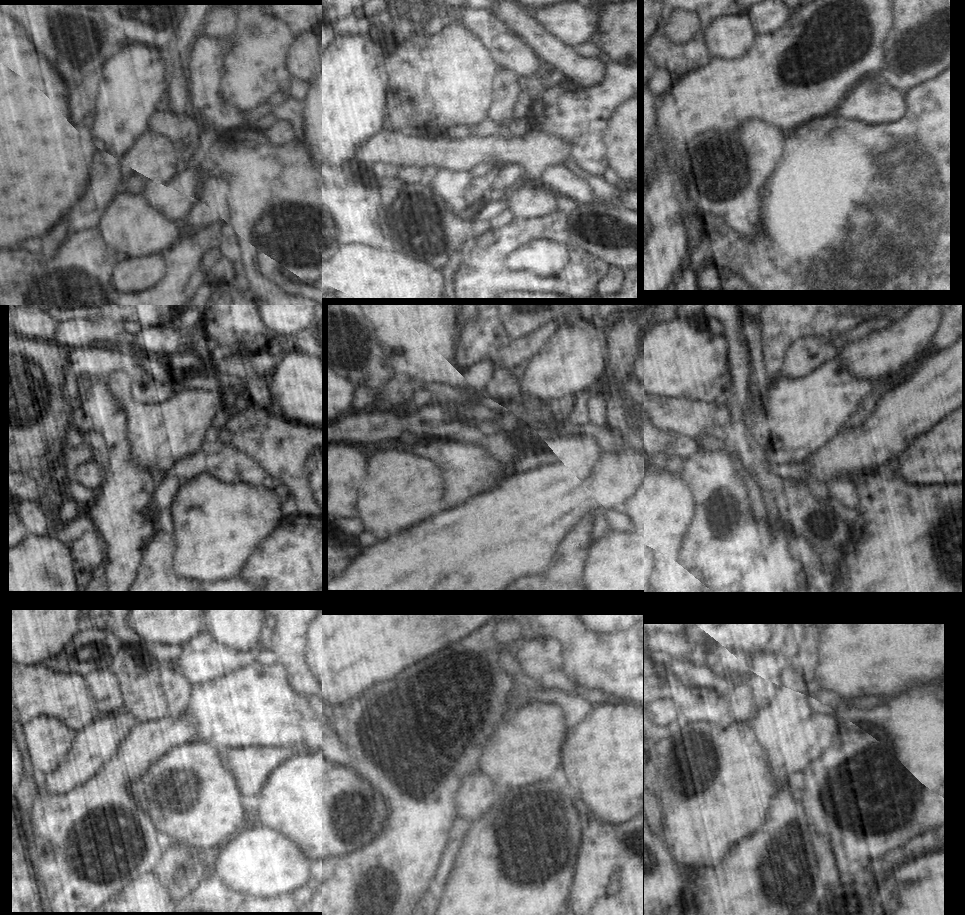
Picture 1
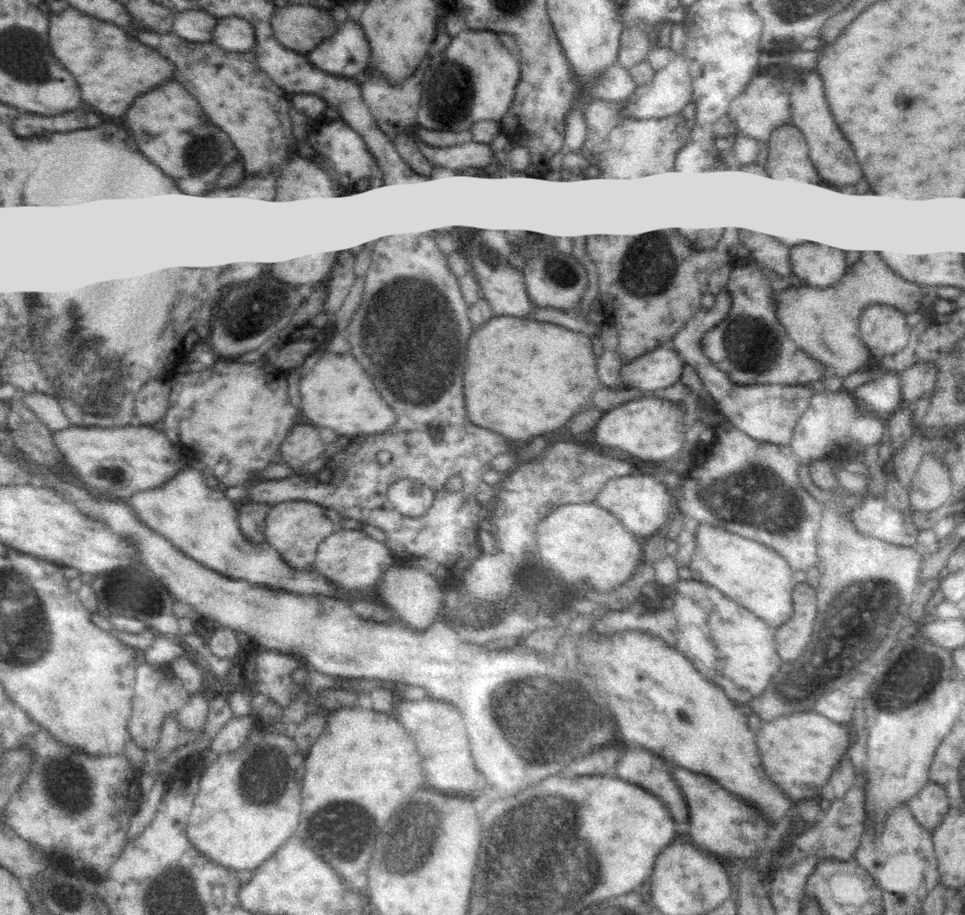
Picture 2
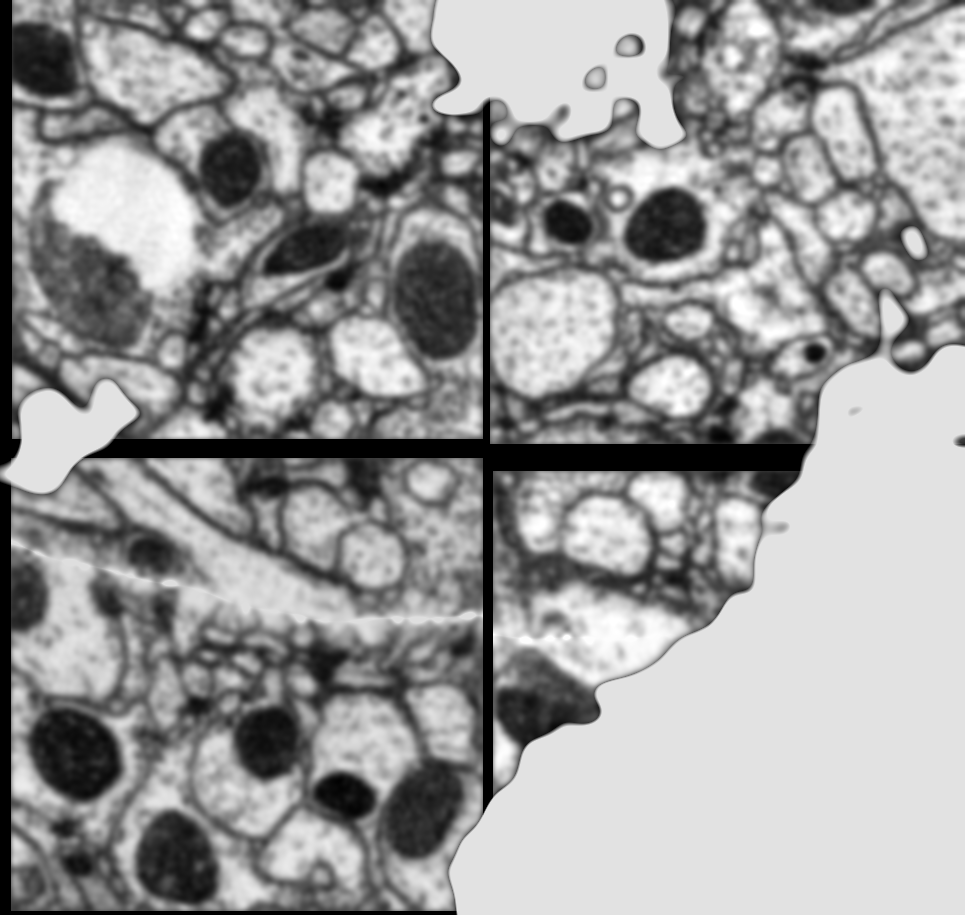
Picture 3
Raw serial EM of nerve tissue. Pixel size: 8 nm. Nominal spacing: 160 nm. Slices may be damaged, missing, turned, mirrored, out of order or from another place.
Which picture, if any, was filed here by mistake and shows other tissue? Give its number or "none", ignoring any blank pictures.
none

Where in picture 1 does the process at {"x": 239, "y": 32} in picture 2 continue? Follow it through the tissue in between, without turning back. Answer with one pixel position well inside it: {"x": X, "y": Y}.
{"x": 731, "y": 37}

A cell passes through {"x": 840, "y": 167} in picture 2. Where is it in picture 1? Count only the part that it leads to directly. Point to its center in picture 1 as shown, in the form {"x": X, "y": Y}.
{"x": 132, "y": 82}

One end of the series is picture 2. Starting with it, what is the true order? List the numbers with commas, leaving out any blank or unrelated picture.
2, 3, 1

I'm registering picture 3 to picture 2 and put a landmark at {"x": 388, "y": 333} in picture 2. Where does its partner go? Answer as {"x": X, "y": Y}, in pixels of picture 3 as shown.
{"x": 410, "y": 292}

